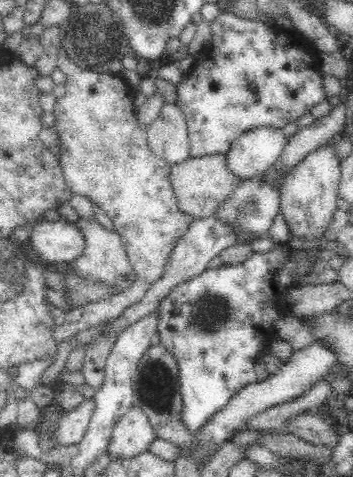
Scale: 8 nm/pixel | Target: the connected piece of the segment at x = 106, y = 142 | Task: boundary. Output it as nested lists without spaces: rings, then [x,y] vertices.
[[[62,54],[58,66],[64,71],[66,81],[63,84],[64,95],[57,97],[54,107],[54,124],[51,126],[59,141],[59,151],[53,152],[62,172],[62,179],[69,187],[70,193],[83,195],[90,203],[97,205],[114,222],[116,232],[120,236],[127,252],[137,280],[128,291],[120,295],[86,302],[66,313],[65,322],[56,325],[54,338],[56,343],[71,338],[76,333],[96,327],[118,317],[129,305],[140,301],[154,281],[162,279],[167,259],[176,248],[177,242],[184,237],[188,227],[197,220],[194,216],[184,213],[178,206],[178,198],[172,186],[172,164],[157,158],[148,142],[149,126],[144,126],[133,105],[135,99],[126,89],[127,82],[118,75],[98,73],[79,69],[71,59]]]

